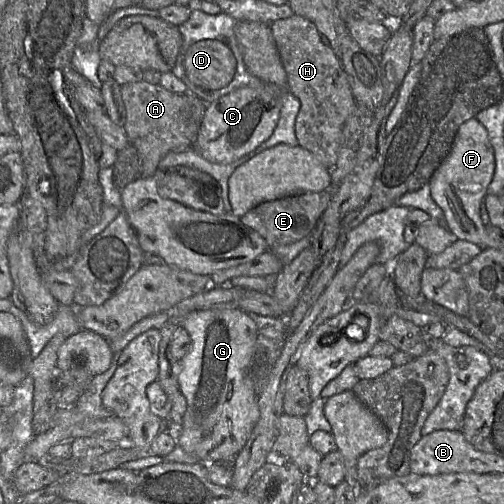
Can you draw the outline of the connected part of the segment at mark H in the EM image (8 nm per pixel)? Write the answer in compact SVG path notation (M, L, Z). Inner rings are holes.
M293 14L269 27L287 75L287 89L301 103L295 120L298 146L310 151L326 168L332 169L342 144L344 123L357 106L347 75L334 51L322 43L321 34L308 19Z

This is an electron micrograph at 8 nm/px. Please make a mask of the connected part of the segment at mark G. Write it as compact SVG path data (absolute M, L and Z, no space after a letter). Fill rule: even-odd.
M235 308L192 311L185 315L181 326L188 331L192 345L190 351L179 361L177 381L186 400L187 410L176 444L198 462L233 465L259 419L258 395L247 385L246 377L246 369L259 333L257 325L247 312Z

